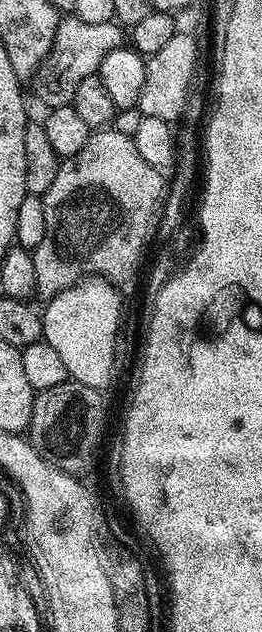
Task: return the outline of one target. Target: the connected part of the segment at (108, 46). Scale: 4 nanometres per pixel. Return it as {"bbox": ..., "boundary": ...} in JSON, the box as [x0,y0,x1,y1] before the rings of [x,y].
{"bbox":[31,17,122,109],"boundary":[[[76,17],[62,18],[55,29],[55,39],[49,52],[37,66],[37,72],[33,74],[31,86],[34,97],[39,102],[46,103],[46,108],[49,109],[70,106],[79,81],[98,74],[103,57],[122,46],[121,34],[122,28],[116,22],[91,25]]]}

